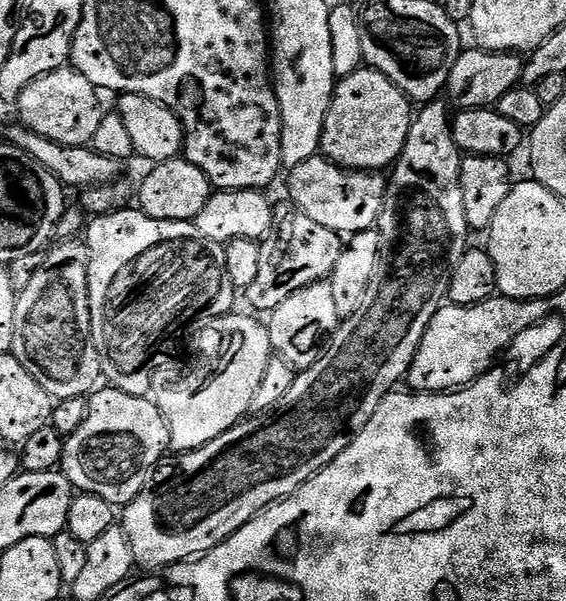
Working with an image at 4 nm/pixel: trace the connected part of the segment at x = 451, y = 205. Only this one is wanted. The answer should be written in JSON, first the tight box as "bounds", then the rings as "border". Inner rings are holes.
{"bounds":[120,102,468,570],"border":[[[442,102],[423,103],[419,107],[422,109],[419,112],[417,109],[416,115],[413,117],[408,130],[408,138],[402,147],[402,154],[389,173],[384,206],[378,215],[376,225],[378,269],[374,271],[374,277],[368,286],[368,290],[364,290],[364,298],[360,298],[360,306],[353,314],[345,317],[339,323],[338,329],[335,330],[334,335],[330,337],[325,345],[320,359],[311,368],[301,369],[295,375],[292,390],[288,390],[288,394],[284,394],[284,398],[280,398],[280,402],[270,411],[247,415],[238,423],[233,424],[227,432],[220,434],[220,438],[212,438],[212,442],[208,442],[191,452],[179,452],[163,459],[150,479],[147,480],[145,486],[140,490],[138,497],[121,509],[120,527],[128,538],[128,546],[132,548],[134,563],[139,569],[157,570],[166,568],[169,564],[181,564],[191,558],[201,557],[213,550],[217,544],[224,543],[233,532],[243,528],[251,518],[264,511],[265,508],[269,508],[270,505],[277,504],[279,500],[285,500],[286,497],[291,496],[300,485],[312,479],[321,468],[328,466],[328,462],[336,459],[350,445],[354,435],[364,427],[368,418],[372,418],[372,414],[380,406],[382,399],[395,391],[396,386],[403,383],[406,371],[410,368],[416,350],[424,338],[424,330],[428,330],[428,322],[432,322],[432,318],[438,312],[438,309],[443,307],[444,301],[447,299],[452,270],[456,266],[456,262],[460,262],[460,258],[466,253],[468,247],[468,241],[466,241],[468,229],[464,218],[464,198],[460,190],[460,166],[462,165],[463,153],[458,151],[454,141],[451,109],[445,103],[443,104]]]}

